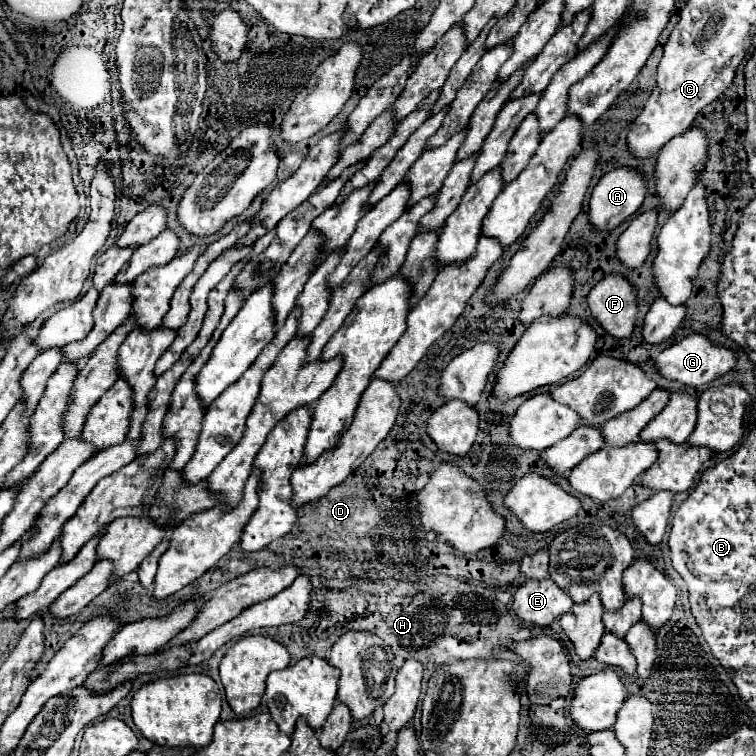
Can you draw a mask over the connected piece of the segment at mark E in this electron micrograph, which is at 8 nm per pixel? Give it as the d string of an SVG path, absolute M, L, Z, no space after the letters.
M550 578L526 580L514 594L512 610L524 624L550 626L554 618L572 610L572 600Z

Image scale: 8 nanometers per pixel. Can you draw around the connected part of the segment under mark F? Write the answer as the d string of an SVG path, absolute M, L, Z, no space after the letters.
M622 274L604 276L588 294L588 306L604 330L616 338L628 338L638 318L636 286Z

